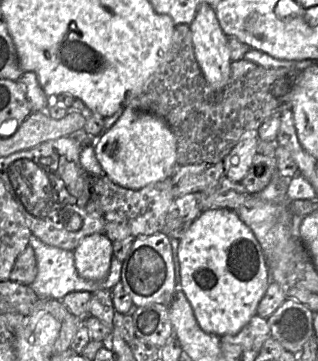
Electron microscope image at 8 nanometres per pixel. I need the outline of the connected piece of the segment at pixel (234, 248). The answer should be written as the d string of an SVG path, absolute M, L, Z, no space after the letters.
M230 209L203 211L180 239L178 260L181 290L190 302L199 326L217 336L237 334L256 315L257 306L271 282L271 273L259 242L237 213Z

